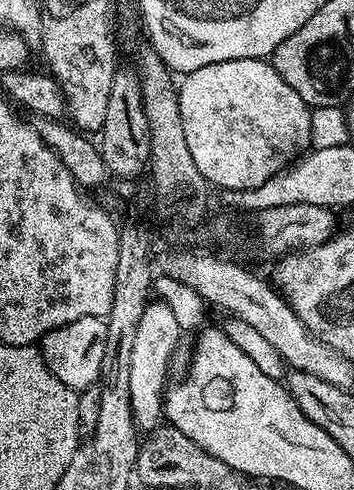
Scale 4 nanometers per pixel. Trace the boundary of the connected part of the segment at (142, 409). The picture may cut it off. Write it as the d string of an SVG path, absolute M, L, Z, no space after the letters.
M159 300L149 301L143 312L134 337L132 357L130 357L130 410L141 433L147 434L153 428L161 427L164 414L164 393L168 378L168 363L180 344L183 328L170 306Z

